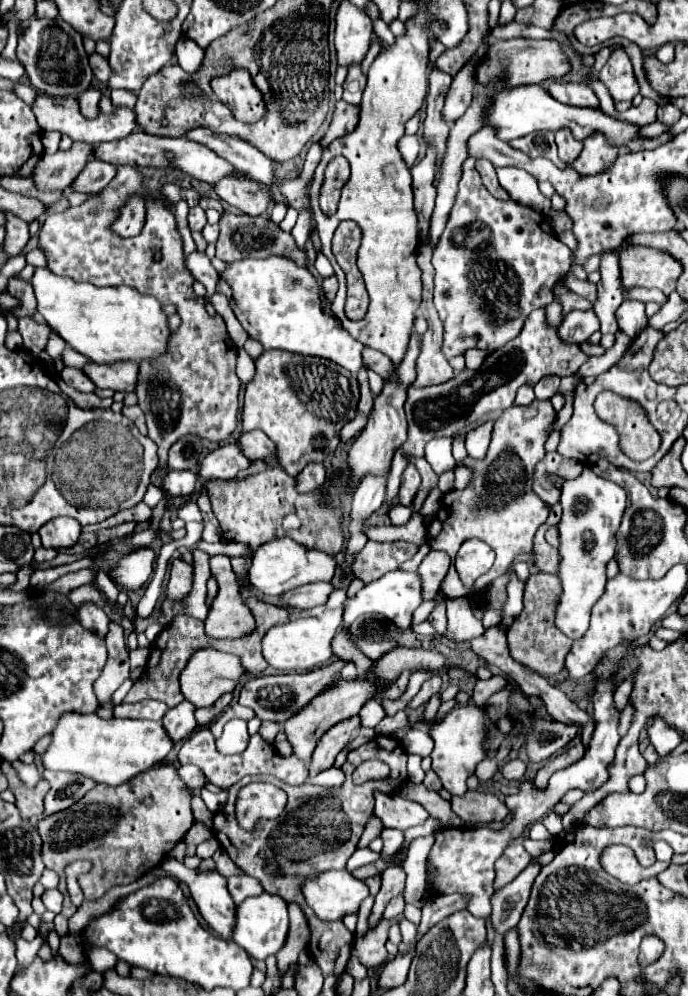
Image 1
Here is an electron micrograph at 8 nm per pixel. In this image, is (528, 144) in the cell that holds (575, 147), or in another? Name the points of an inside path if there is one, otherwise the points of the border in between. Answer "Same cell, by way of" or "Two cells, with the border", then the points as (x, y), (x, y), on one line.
Two cells, with the border (556, 133), (555, 143), (557, 146), (558, 156), (560, 157), (560, 160), (563, 163), (566, 163), (567, 165)

